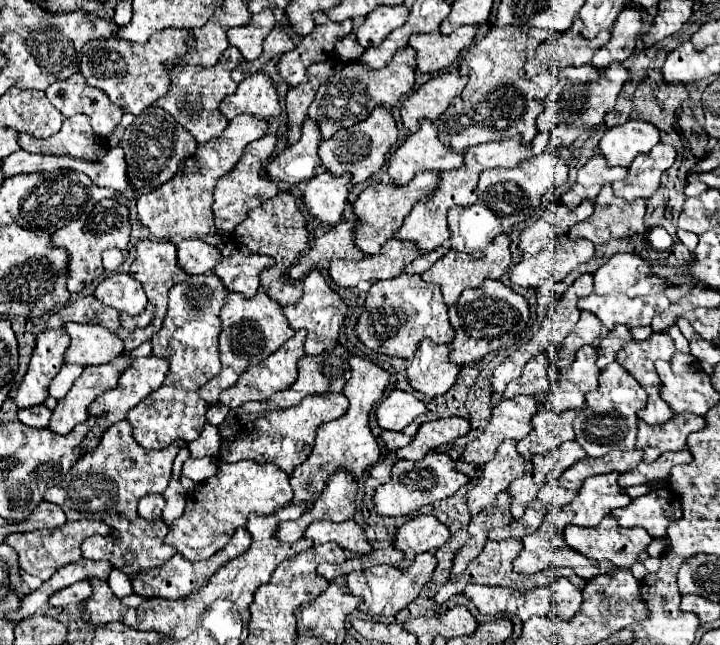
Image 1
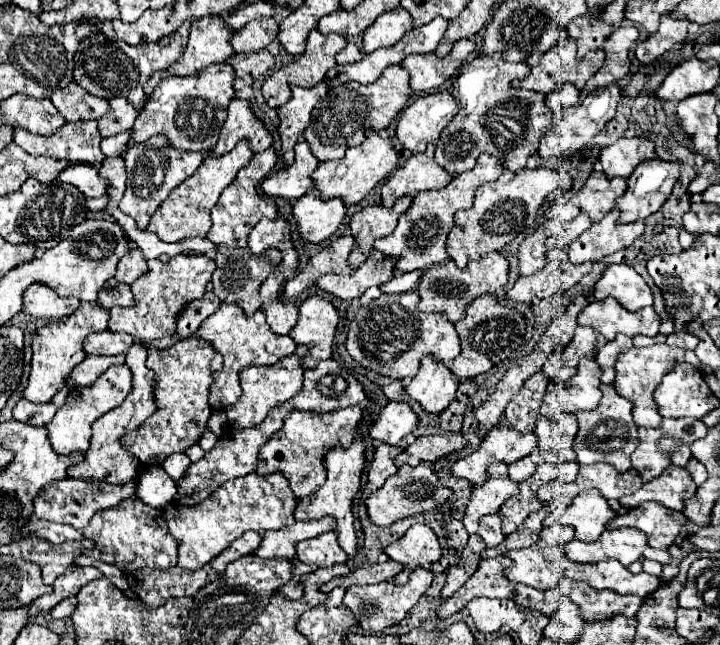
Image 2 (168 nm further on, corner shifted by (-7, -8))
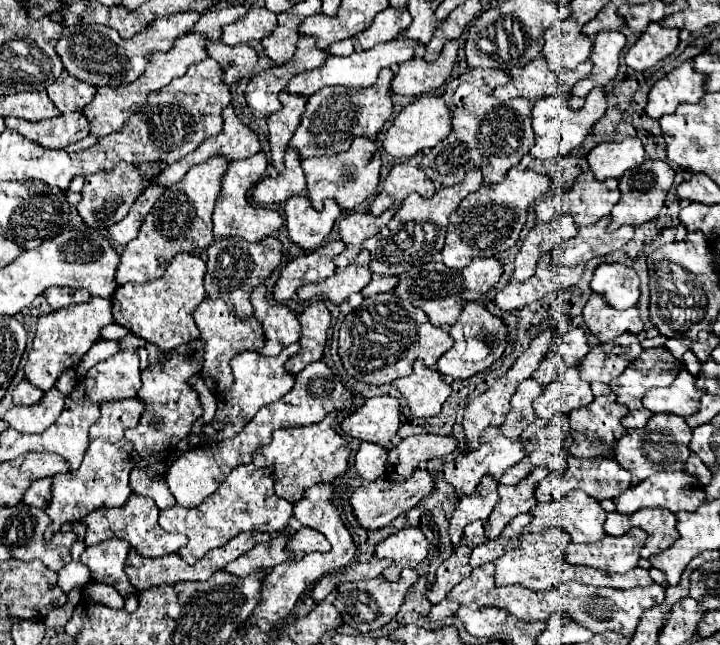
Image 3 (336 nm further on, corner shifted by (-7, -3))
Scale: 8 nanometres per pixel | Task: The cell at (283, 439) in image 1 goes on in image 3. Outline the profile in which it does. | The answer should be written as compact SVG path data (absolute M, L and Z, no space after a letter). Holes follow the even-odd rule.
M336 412L328 414L322 422L312 424L308 428L302 426L302 428L276 430L276 434L272 434L272 442L256 452L254 464L270 466L274 470L274 490L278 498L284 498L294 504L304 496L308 486L320 482L332 482L342 472L346 472L350 446L346 438L334 430L336 416L338 416Z

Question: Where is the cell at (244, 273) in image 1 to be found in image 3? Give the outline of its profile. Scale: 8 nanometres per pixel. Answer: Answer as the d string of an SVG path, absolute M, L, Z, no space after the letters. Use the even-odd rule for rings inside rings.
M266 236L258 242L248 242L244 238L218 238L210 244L210 248L206 250L208 254L208 270L204 276L204 288L206 294L216 300L222 298L232 312L236 314L236 318L240 320L248 320L254 314L254 308L250 304L250 294L256 286L264 284L264 280L272 274L272 270L280 264L282 260L282 244L278 238L274 236Z

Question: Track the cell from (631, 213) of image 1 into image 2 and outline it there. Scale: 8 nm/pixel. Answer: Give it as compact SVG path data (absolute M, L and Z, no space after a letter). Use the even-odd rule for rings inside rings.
M614 207L602 221L594 223L588 231L584 231L574 241L575 243L568 247L568 257L574 263L602 261L606 255L620 251L624 247L630 247L634 239L644 233L646 225L642 219L620 225L618 215L620 215L620 209Z

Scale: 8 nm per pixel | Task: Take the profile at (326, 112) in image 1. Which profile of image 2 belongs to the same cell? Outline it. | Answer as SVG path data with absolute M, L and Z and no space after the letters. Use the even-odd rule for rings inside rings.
M392 65L380 75L376 83L360 85L352 81L340 87L332 87L328 95L312 109L312 123L304 131L304 139L310 143L312 153L318 157L318 161L342 159L344 151L350 145L362 143L366 129L386 129L410 99L412 89L408 81L408 71L402 65Z

